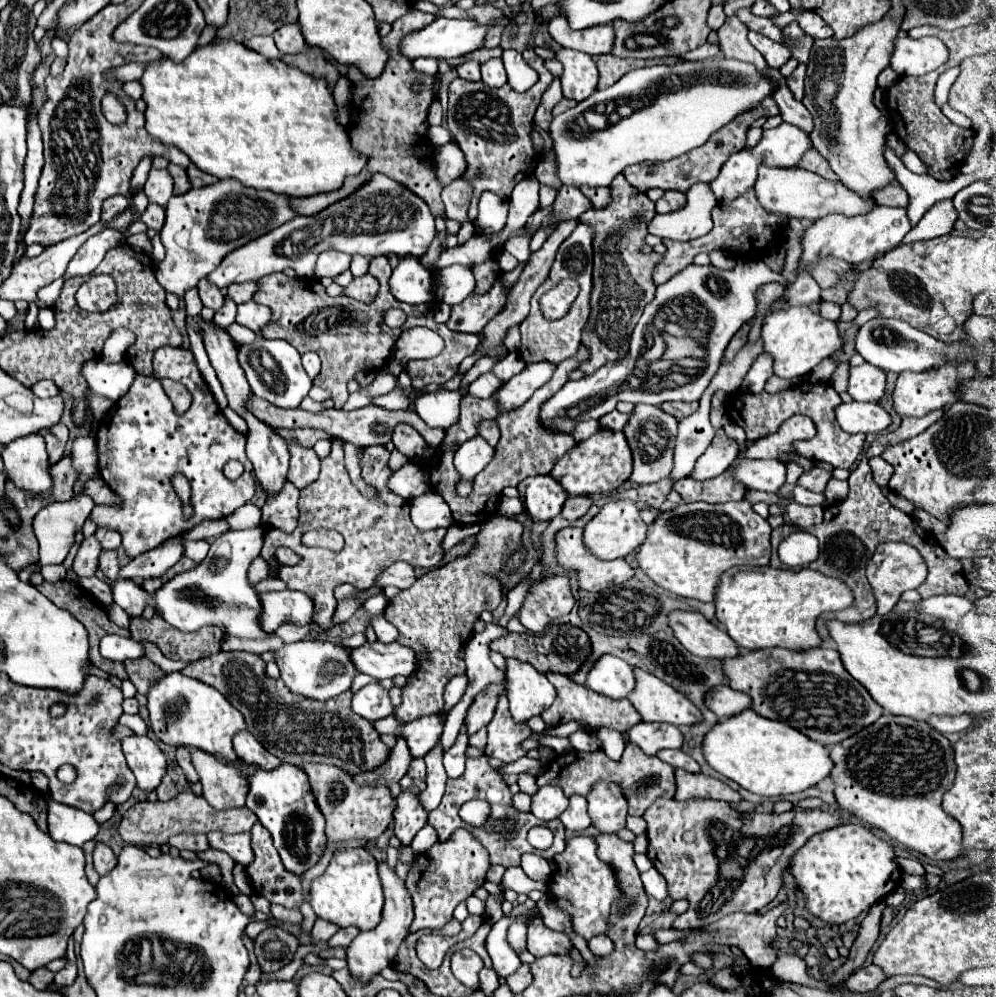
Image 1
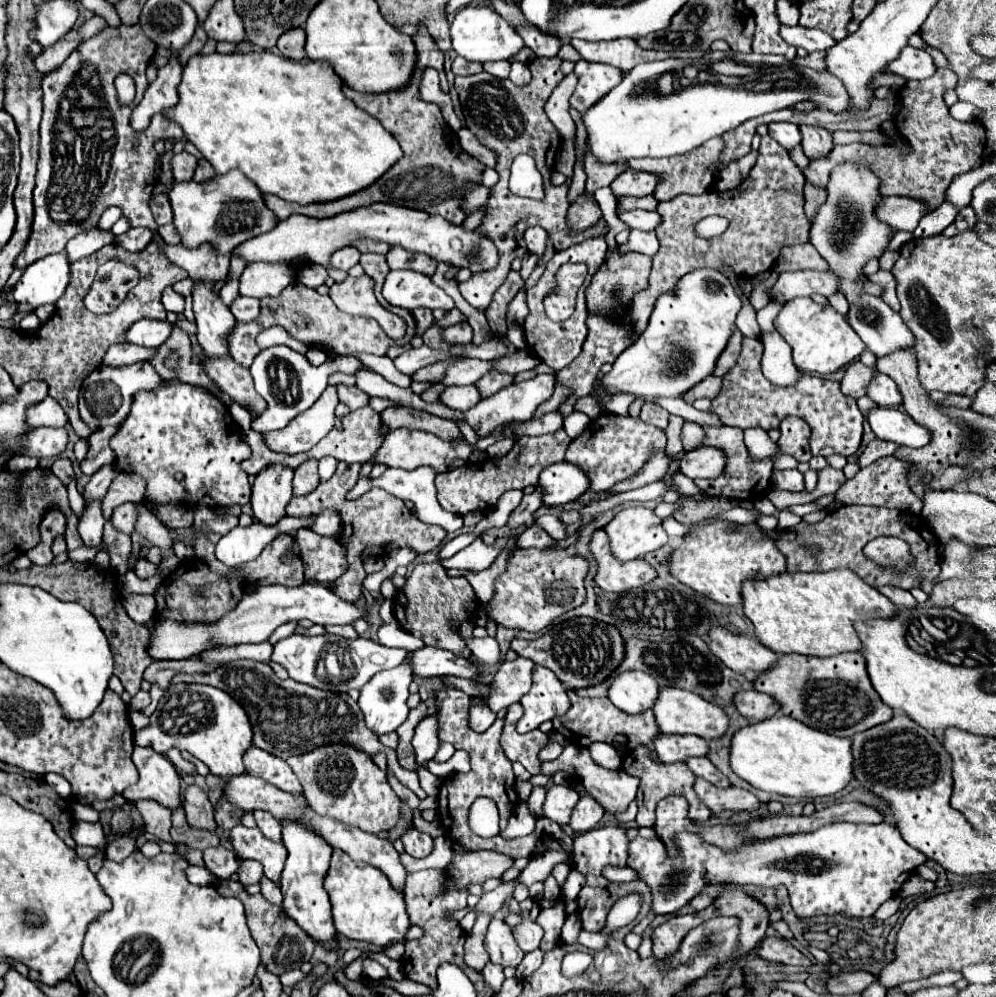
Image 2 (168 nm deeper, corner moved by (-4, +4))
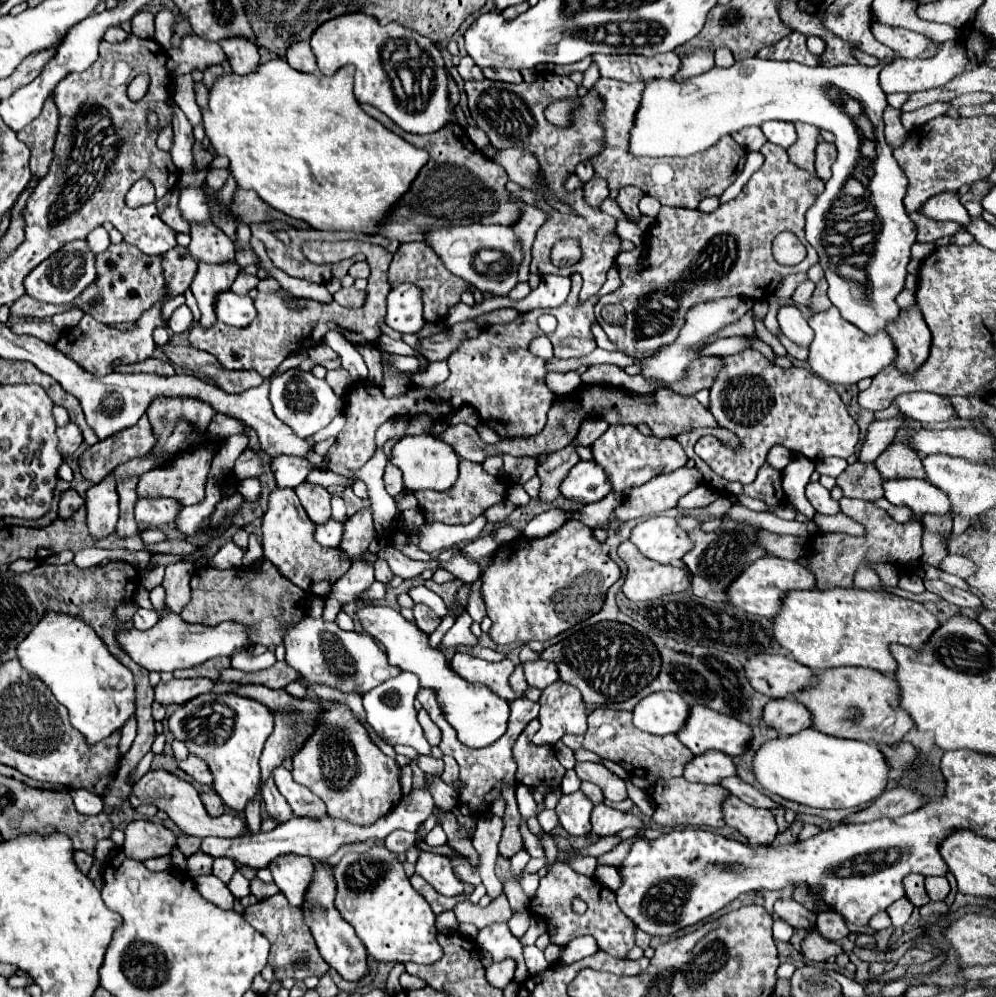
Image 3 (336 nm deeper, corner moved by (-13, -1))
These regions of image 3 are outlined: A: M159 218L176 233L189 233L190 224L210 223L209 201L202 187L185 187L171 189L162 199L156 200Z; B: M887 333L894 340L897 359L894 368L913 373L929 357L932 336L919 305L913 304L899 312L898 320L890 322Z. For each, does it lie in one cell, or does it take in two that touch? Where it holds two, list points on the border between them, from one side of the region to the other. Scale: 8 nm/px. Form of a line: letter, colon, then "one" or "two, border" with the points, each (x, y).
A: two, border (180, 191), (177, 205), (179, 212), (189, 224)
B: one

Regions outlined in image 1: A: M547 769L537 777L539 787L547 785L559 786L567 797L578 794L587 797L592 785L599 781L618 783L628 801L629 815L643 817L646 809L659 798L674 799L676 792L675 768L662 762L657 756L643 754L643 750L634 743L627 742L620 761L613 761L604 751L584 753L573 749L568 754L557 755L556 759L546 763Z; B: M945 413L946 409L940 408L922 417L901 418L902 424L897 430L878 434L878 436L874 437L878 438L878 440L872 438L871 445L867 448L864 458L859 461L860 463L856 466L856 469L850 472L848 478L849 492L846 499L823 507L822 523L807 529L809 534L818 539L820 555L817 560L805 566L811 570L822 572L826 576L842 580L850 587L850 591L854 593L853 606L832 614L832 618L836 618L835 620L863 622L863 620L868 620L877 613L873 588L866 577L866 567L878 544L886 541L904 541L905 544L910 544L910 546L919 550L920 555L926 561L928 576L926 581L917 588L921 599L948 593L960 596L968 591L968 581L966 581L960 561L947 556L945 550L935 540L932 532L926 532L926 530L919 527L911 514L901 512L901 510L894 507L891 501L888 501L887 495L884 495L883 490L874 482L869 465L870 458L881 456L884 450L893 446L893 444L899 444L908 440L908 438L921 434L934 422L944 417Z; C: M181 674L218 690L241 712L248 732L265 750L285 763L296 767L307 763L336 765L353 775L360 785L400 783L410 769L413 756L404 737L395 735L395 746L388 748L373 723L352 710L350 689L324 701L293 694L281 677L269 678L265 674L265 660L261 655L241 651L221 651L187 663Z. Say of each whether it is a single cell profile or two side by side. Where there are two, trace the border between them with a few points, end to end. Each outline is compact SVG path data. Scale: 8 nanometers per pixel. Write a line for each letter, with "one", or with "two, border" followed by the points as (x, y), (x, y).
A: one
B: one
C: two, border (391, 748), (385, 760), (374, 769), (360, 770), (353, 775)

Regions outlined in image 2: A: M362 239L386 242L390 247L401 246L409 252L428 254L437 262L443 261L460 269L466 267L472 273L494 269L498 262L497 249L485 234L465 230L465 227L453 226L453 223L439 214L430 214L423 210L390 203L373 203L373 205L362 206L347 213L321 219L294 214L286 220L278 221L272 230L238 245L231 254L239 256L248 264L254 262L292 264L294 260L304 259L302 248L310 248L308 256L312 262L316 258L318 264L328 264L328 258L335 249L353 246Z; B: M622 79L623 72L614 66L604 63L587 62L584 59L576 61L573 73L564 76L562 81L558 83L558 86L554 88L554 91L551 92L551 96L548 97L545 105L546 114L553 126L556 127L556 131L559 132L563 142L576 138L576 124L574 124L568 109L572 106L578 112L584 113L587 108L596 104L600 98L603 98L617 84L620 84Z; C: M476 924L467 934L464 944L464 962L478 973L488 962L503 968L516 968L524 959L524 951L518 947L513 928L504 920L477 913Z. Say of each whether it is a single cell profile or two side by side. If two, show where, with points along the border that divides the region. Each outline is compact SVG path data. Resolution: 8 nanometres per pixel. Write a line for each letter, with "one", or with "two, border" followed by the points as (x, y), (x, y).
A: one
B: two, border (573, 72), (577, 78), (577, 84), (569, 97), (568, 102), (570, 106)
C: two, border (491, 917), (482, 940), (491, 961)

